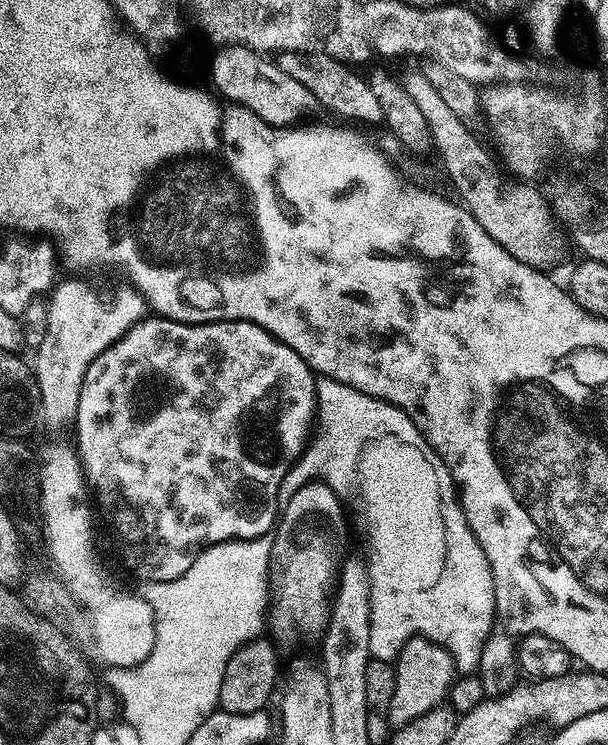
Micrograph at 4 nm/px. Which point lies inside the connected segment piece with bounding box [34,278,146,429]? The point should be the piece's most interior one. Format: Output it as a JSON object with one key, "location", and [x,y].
{"location":[81,324]}

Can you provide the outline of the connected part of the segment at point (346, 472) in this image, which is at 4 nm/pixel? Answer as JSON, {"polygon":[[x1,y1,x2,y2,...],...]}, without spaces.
{"polygon":[[327,378,317,379,316,402,318,405,318,432,320,428,320,440,313,439,308,447,305,448,304,453,300,455,295,466,288,471,286,478,281,482,280,491,285,497,290,497,303,484,321,480,323,483,328,484,330,490,335,492,337,496,346,498,347,507,351,511,353,508,360,515,360,524,364,527,364,544,368,547,366,563,368,565,368,582,370,584,368,598,372,607,370,610,370,620,396,620,396,612,424,611,433,618,437,612,442,610,438,606,446,604,446,608,444,608,446,614,450,614,450,612,474,614,474,624,495,625,498,617,496,614,496,599,494,598,494,578,490,570,490,562,486,558,482,546,478,546,478,538,474,538,474,534,466,522,466,514,463,508,460,507,458,489,452,479,452,475,448,473,448,468,442,462,442,458,426,442,426,438,420,433,418,426,414,426,414,422,398,406,387,404,385,400,379,400,370,394,362,394,358,390,351,388,349,384,343,384,337,380,329,380]]}

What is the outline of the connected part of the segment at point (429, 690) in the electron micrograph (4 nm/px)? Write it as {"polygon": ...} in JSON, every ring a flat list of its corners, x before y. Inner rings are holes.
{"polygon":[[414,636,404,644,404,649,394,661,397,685,394,688,394,708,386,708,386,716,393,725,408,724,414,718,441,705,448,695,454,679,452,655,433,640]]}

